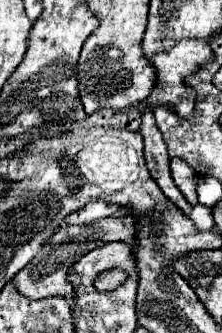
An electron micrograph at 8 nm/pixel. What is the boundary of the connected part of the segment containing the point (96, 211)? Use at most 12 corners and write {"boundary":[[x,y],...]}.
{"boundary":[[103,201],[90,202],[67,216],[70,225],[90,224],[114,214],[122,206]]}

